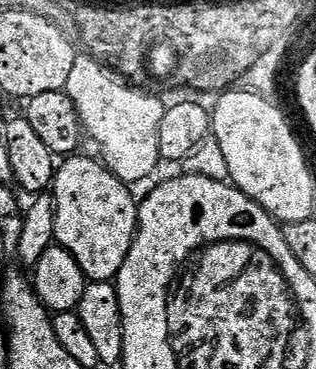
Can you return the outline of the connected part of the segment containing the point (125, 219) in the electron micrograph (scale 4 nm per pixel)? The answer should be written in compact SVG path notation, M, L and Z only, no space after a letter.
M67 156L55 171L53 197L55 200L55 242L77 260L81 272L88 282L109 282L118 279L121 268L129 256L129 248L139 229L139 206L137 198L131 195L132 187L121 181L116 174L107 169L98 157L79 158Z

